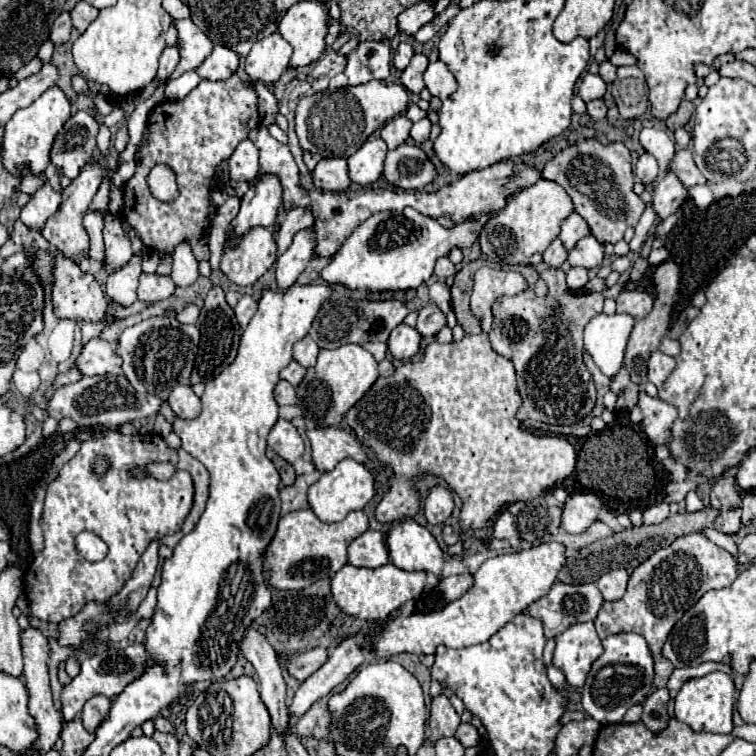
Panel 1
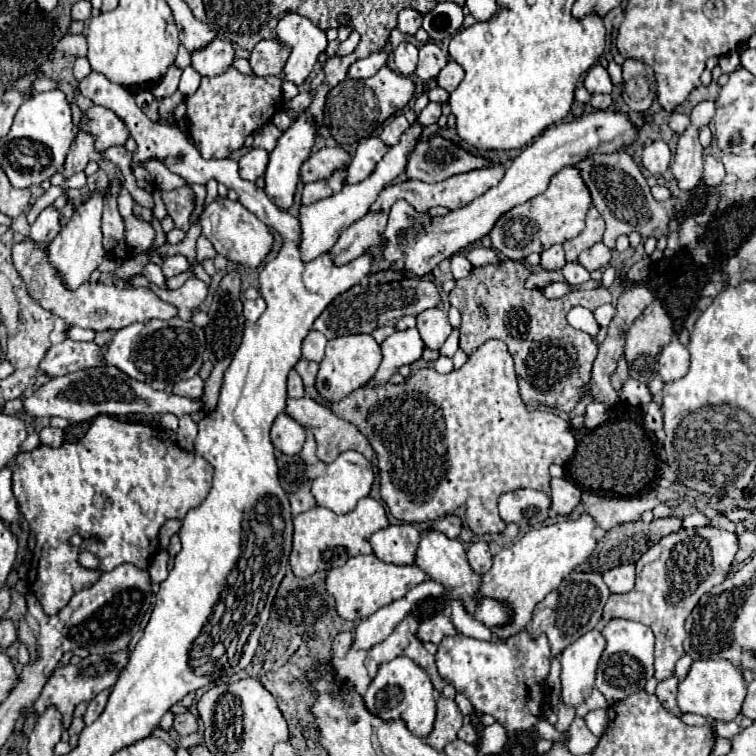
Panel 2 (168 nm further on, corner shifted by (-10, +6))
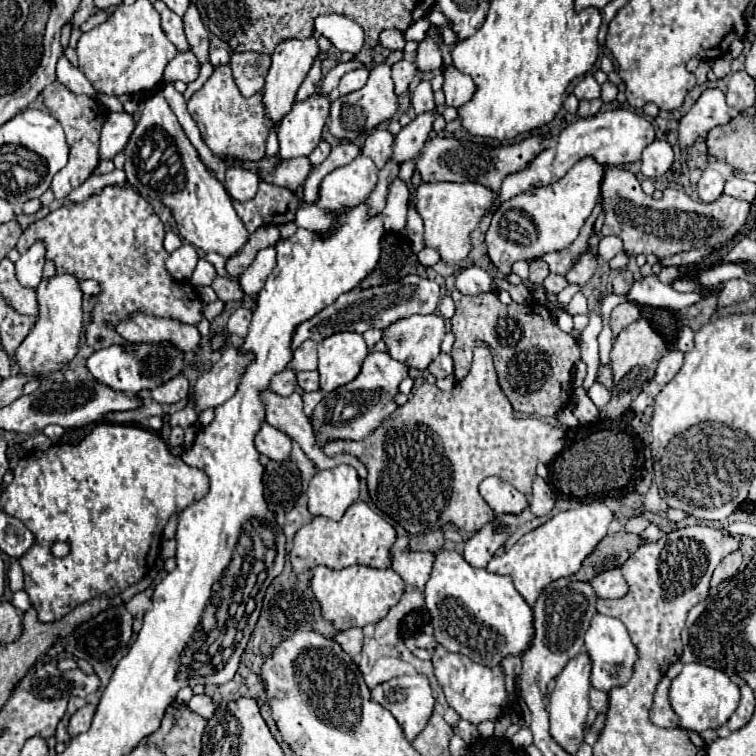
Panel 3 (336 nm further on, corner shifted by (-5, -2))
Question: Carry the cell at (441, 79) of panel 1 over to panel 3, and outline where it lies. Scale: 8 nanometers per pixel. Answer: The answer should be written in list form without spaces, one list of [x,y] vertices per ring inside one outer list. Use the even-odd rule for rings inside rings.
[[[454,66],[444,70],[444,86],[442,86],[444,94],[446,94],[446,106],[462,106],[464,102],[468,102],[476,90],[472,78],[468,74],[462,74],[460,70],[456,70]]]

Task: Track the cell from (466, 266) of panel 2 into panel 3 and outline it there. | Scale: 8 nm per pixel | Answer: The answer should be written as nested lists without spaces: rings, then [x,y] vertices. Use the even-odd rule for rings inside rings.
[[[468,266],[458,272],[456,288],[462,294],[472,294],[472,296],[488,292],[488,290],[492,290],[492,276],[490,276],[490,272],[482,270],[478,266]]]

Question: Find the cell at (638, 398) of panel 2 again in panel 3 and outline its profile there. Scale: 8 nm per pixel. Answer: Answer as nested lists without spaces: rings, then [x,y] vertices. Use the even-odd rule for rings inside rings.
[[[594,380],[594,384],[590,386],[588,394],[590,394],[592,402],[596,404],[596,408],[604,408],[612,398],[612,392],[606,386],[602,386],[602,382],[598,382],[598,380]]]

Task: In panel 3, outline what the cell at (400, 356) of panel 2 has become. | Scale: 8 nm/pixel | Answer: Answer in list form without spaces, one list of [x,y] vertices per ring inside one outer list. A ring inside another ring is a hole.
[[[370,352],[362,364],[360,374],[346,386],[340,386],[334,392],[324,394],[324,400],[314,410],[314,430],[320,442],[326,440],[362,440],[368,436],[386,416],[396,410],[394,396],[398,392],[398,384],[408,376],[408,366],[390,358],[386,352]]]

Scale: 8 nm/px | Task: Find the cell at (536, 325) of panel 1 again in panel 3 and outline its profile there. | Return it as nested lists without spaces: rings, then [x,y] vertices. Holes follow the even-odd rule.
[[[452,290],[456,314],[452,316],[452,332],[456,336],[452,358],[454,376],[462,380],[472,362],[472,350],[480,344],[488,346],[494,356],[498,382],[510,398],[514,410],[522,414],[556,416],[572,398],[572,366],[580,360],[578,340],[562,332],[550,310],[542,304],[502,304],[494,292],[464,296]]]

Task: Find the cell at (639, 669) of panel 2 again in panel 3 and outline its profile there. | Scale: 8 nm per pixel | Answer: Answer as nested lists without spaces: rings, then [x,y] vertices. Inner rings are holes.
[[[596,614],[586,632],[586,652],[592,660],[592,686],[602,692],[610,692],[614,686],[626,686],[634,674],[634,662],[638,660],[638,648],[634,646],[626,626],[618,618]]]

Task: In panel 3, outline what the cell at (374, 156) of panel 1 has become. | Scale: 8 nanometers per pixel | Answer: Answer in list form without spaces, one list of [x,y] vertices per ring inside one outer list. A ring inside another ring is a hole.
[[[360,154],[350,164],[330,172],[320,184],[318,206],[326,210],[342,212],[344,208],[354,208],[366,200],[366,196],[376,186],[378,168],[374,162]]]

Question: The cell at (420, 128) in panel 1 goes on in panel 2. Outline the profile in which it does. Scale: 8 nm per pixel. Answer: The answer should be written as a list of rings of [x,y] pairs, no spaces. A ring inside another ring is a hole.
[[[429,102],[425,108],[423,108],[423,112],[419,114],[419,122],[423,122],[425,126],[431,126],[431,124],[435,124],[437,120],[439,120],[439,116],[441,116],[441,104],[439,102]]]

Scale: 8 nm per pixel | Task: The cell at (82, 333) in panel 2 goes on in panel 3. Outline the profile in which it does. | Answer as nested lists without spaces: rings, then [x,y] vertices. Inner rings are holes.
[[[54,274],[52,278],[44,278],[36,288],[40,316],[38,324],[30,330],[26,340],[18,346],[14,360],[26,374],[46,374],[56,372],[60,364],[70,362],[80,348],[80,334],[83,331],[83,293],[80,290],[80,280],[74,274]]]

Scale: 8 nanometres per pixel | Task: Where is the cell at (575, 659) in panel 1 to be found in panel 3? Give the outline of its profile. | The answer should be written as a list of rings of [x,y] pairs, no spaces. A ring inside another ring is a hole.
[[[586,652],[570,658],[562,672],[556,676],[556,686],[550,694],[550,734],[552,738],[570,754],[576,752],[584,738],[584,718],[590,710],[588,704],[588,690],[590,690],[590,656]]]

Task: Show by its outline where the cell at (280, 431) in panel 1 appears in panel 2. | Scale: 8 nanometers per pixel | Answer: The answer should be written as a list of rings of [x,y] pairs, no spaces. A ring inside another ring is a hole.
[[[279,414],[271,426],[271,442],[283,454],[299,454],[305,442],[305,430],[287,414]]]

